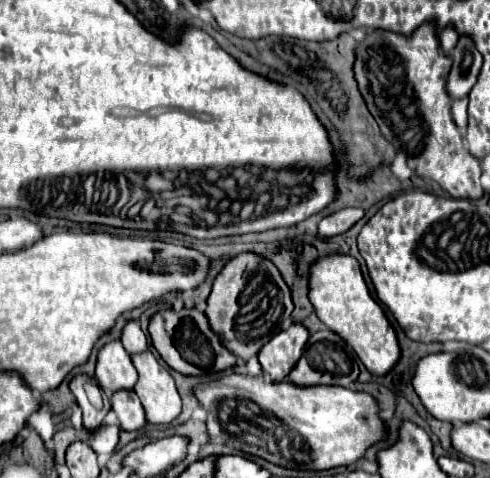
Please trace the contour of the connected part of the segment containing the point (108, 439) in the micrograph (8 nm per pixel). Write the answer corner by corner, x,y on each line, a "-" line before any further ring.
104,424
92,438
90,446
96,454
112,454
120,440
120,426
118,424

